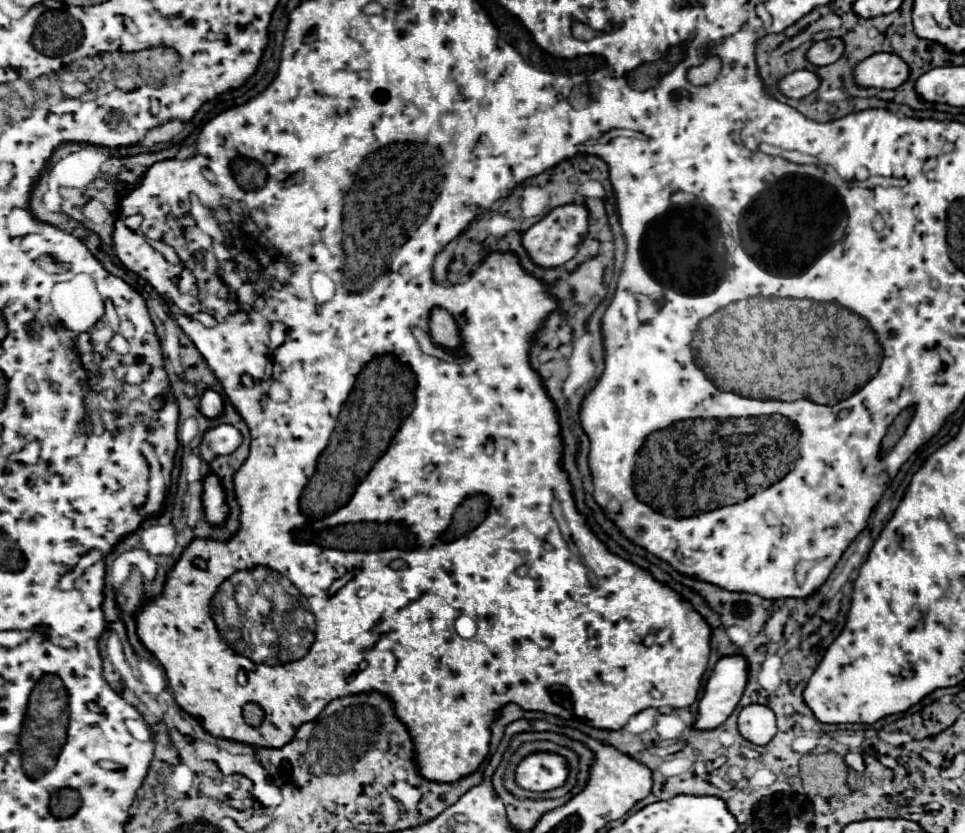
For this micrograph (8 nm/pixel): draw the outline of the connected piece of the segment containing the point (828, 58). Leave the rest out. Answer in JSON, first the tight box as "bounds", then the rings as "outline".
{"bounds":[806,38,844,66],"outline":[[[830,38],[830,40],[816,42],[806,52],[806,58],[814,66],[826,66],[826,64],[836,62],[842,56],[842,52],[844,52],[844,42],[840,38]]]}

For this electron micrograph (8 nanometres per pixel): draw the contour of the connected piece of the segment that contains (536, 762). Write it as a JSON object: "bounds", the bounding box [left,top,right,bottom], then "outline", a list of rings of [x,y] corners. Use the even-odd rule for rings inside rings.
{"bounds":[516,752,568,790],"outline":[[[538,752],[524,758],[516,768],[516,782],[526,790],[552,790],[566,782],[568,764],[556,754]]]}

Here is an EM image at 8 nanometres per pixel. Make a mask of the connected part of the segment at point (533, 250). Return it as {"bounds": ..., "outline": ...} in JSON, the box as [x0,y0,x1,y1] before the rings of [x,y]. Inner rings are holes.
{"bounds":[522,204,588,268],"outline":[[[566,204],[566,206],[554,208],[540,222],[536,222],[532,228],[528,228],[522,236],[522,246],[536,266],[556,268],[556,266],[566,264],[576,254],[586,232],[588,232],[588,210],[586,210],[586,206]]]}

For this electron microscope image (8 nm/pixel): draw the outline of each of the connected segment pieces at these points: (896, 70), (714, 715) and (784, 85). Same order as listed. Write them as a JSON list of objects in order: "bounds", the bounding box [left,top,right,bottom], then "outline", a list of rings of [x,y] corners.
[{"bounds":[854,54,908,88],"outline":[[[872,54],[854,68],[860,88],[898,88],[908,78],[908,66],[894,54]]]},{"bounds":[694,656,748,730],"outline":[[[726,656],[718,660],[704,686],[704,696],[698,702],[694,720],[698,730],[714,730],[724,724],[744,692],[746,676],[748,664],[742,656]]]},{"bounds":[778,70,820,98],"outline":[[[798,70],[798,72],[792,72],[788,76],[784,76],[780,82],[778,82],[778,88],[784,96],[788,98],[806,98],[808,94],[812,94],[816,88],[818,88],[820,80],[814,72],[806,72],[806,70]]]}]

